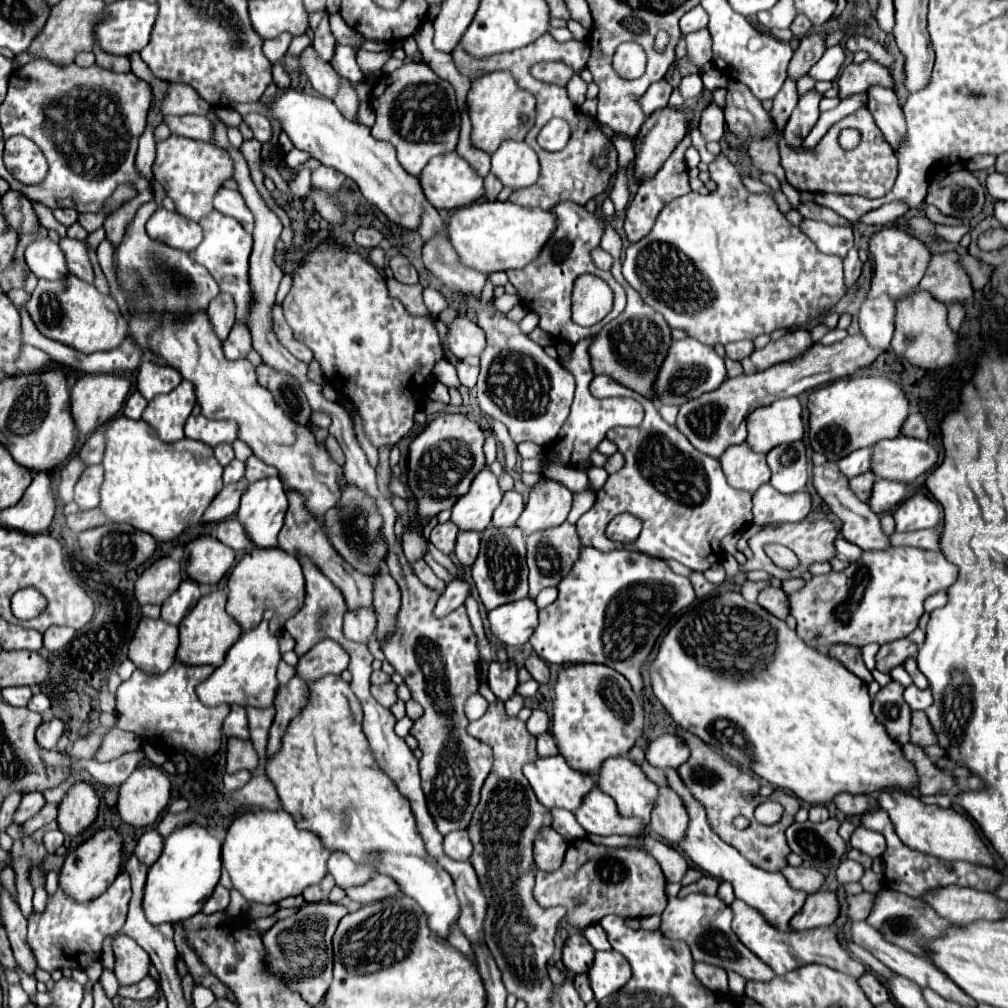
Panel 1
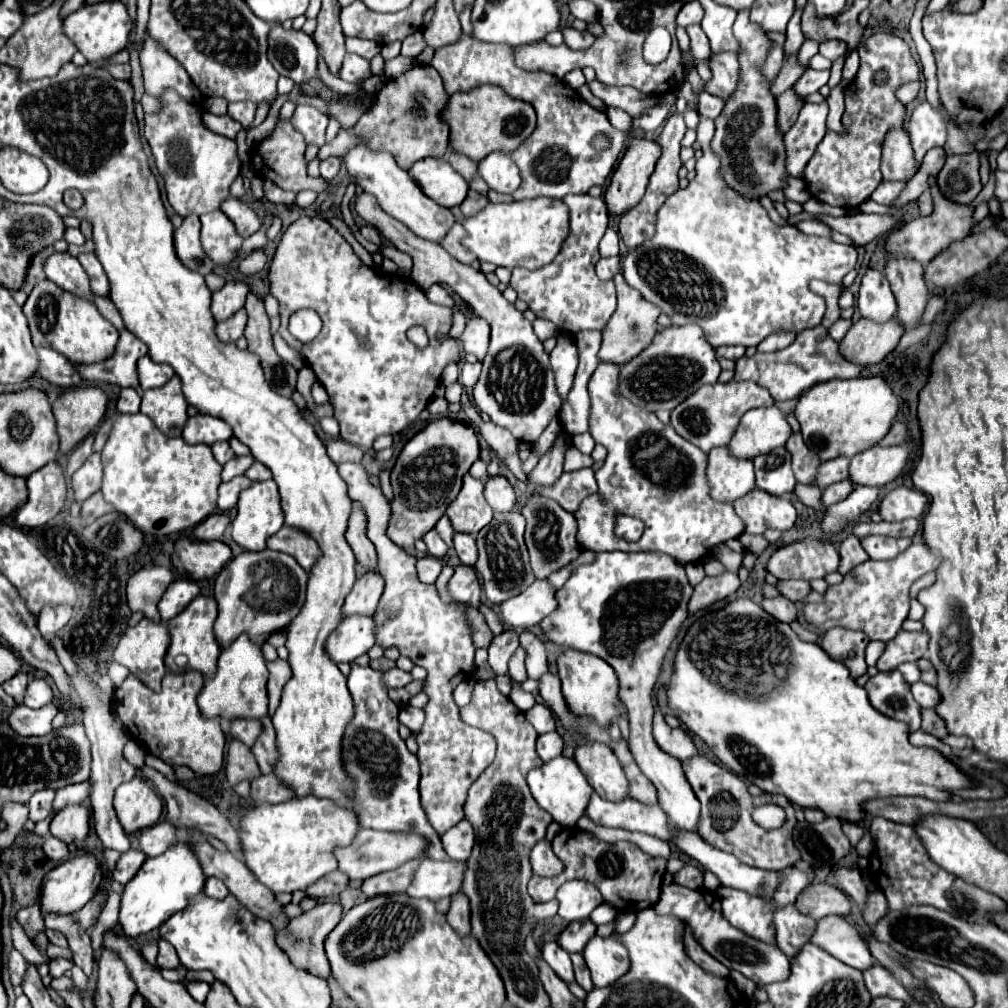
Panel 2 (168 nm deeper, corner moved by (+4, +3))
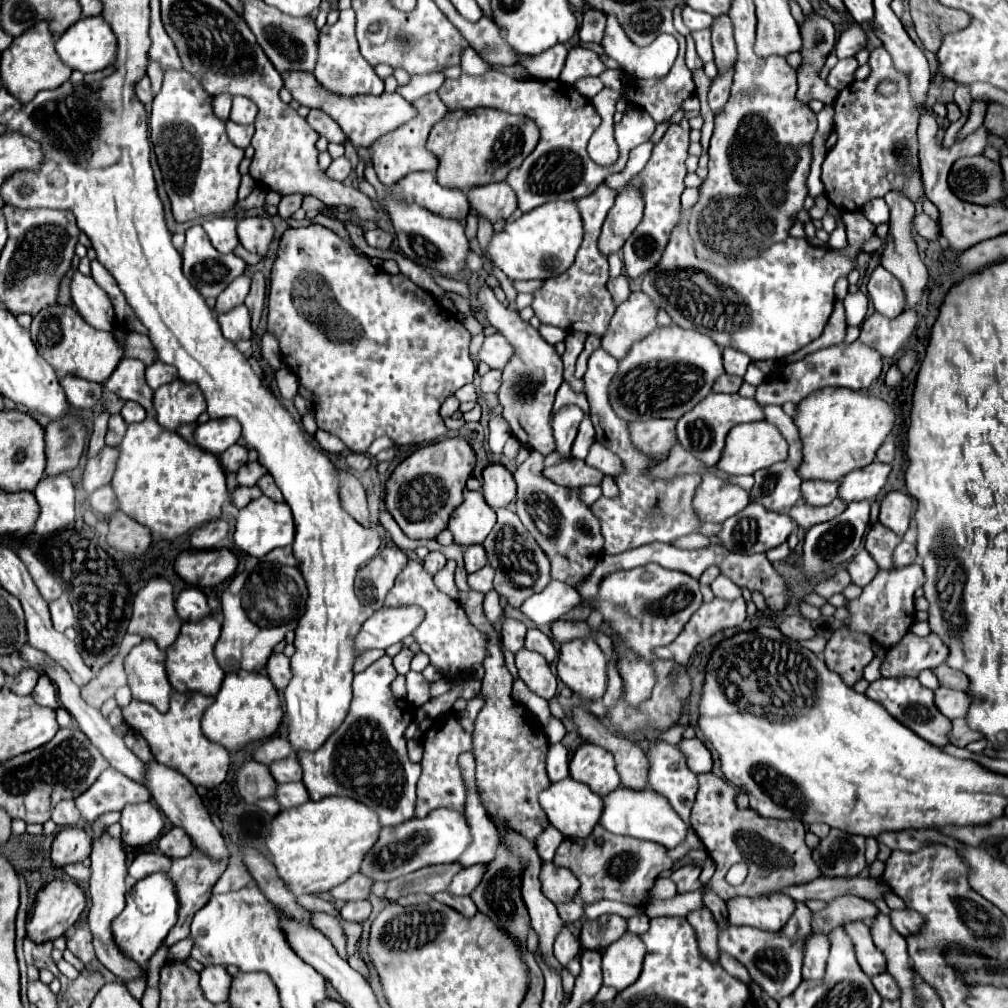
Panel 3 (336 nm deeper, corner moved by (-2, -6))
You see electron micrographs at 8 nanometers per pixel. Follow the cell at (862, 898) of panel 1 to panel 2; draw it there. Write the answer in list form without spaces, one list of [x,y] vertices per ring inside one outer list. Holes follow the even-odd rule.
[[[871,892],[871,894],[869,894],[867,908],[865,908],[865,912],[863,912],[863,920],[873,926],[875,922],[879,922],[879,920],[885,916],[887,910],[889,910],[889,902],[887,902],[887,898],[883,896],[883,892]]]

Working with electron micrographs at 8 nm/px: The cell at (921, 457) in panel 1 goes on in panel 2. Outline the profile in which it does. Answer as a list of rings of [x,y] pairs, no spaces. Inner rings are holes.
[[[873,446],[851,458],[849,480],[857,486],[885,486],[905,468],[909,450],[905,446]]]

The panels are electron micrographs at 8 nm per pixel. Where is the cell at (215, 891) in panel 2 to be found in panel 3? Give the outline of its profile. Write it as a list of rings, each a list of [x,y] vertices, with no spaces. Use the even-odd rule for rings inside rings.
[[[233,861],[225,873],[219,877],[219,881],[213,887],[213,893],[229,893],[229,891],[237,891],[241,887],[251,885],[253,879],[249,877],[245,865],[241,861]]]

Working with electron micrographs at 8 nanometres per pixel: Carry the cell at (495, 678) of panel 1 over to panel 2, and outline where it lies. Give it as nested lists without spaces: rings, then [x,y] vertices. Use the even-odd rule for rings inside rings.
[[[503,630],[493,638],[489,646],[489,666],[495,674],[507,674],[507,662],[519,646],[519,634],[515,630]]]

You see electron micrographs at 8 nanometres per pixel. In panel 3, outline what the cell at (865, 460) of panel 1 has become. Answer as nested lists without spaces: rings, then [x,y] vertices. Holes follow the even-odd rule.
[[[803,481],[801,497],[809,505],[829,505],[839,495],[839,481]]]

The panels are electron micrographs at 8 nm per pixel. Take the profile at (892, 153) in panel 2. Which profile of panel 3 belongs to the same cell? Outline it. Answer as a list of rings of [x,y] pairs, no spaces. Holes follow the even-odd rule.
[[[889,191],[885,195],[885,201],[891,209],[891,219],[889,219],[889,241],[887,241],[885,253],[881,257],[881,265],[901,283],[905,297],[907,297],[907,309],[915,309],[921,303],[923,291],[929,283],[927,267],[923,265],[923,261],[917,253],[917,245],[915,245],[913,233],[911,233],[911,219],[913,219],[915,207],[913,207],[913,201],[905,199],[905,193],[901,193],[901,191]]]

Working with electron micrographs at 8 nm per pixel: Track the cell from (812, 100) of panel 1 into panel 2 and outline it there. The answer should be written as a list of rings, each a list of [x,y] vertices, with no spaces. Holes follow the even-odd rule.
[[[807,68],[805,74],[795,82],[795,92],[805,98],[813,92],[817,92],[821,86],[825,86],[829,80],[829,70],[813,70],[813,68]]]

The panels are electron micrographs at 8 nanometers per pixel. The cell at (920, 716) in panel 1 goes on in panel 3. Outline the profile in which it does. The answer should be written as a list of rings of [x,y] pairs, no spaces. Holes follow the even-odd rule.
[[[953,719],[951,723],[953,723],[953,729],[949,731],[949,743],[957,745],[957,747],[965,747],[971,741],[977,741],[977,739],[983,737],[981,733],[971,731],[963,719]]]

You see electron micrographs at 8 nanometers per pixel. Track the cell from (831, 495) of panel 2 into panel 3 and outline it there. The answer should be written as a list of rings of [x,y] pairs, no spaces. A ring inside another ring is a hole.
[[[837,497],[833,503],[823,505],[823,507],[799,503],[799,505],[795,505],[795,507],[789,511],[789,515],[795,519],[797,525],[809,529],[809,527],[813,527],[813,525],[817,525],[817,523],[825,523],[825,521],[837,517],[837,515],[839,515],[841,511],[845,511],[845,509],[847,509],[847,503]]]

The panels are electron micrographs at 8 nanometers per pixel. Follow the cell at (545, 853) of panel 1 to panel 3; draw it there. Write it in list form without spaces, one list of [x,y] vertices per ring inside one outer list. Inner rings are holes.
[[[543,863],[539,881],[543,885],[545,897],[553,903],[569,903],[579,889],[579,881],[573,877],[573,873],[569,873],[569,869],[557,867],[553,863]]]

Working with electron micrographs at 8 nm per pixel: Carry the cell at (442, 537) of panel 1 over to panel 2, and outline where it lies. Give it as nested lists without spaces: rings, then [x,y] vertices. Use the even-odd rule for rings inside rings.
[[[435,530],[427,532],[427,534],[423,536],[423,542],[425,542],[427,552],[429,552],[431,556],[435,556],[435,558],[443,558],[443,556],[447,554],[447,544],[439,538],[439,534],[437,534]]]

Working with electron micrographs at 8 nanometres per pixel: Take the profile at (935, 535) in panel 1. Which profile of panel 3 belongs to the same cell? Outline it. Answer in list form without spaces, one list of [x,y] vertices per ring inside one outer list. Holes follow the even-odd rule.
[[[877,523],[869,533],[867,533],[867,539],[865,539],[865,549],[871,553],[871,557],[875,559],[878,567],[881,569],[893,569],[895,564],[892,560],[892,555],[895,547],[901,543],[903,539],[893,533],[891,529],[883,527],[881,523]]]

